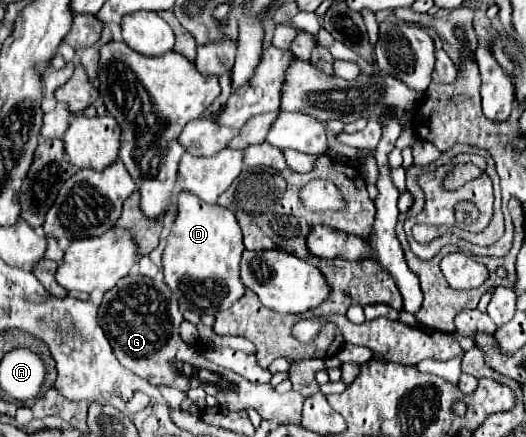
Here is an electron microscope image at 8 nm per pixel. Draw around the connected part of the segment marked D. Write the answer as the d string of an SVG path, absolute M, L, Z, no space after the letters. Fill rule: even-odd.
M192 192L178 194L178 214L166 238L166 248L162 254L162 272L170 290L186 304L188 310L196 314L216 314L230 308L238 298L244 296L246 286L240 280L240 256L244 252L242 230L232 210L220 204L208 204L198 200Z

